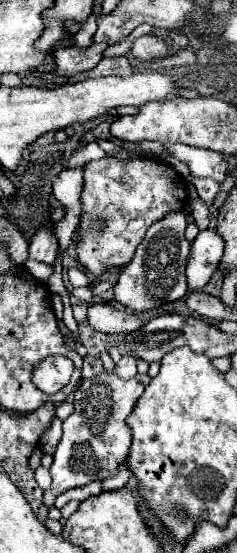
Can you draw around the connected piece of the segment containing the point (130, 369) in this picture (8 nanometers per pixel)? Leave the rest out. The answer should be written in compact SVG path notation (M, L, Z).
M124 354L116 364L116 372L124 378L132 378L132 374L136 374L136 358L130 354Z

